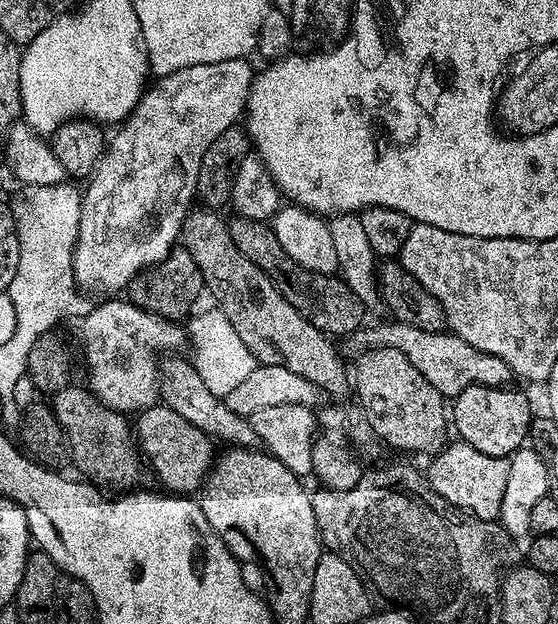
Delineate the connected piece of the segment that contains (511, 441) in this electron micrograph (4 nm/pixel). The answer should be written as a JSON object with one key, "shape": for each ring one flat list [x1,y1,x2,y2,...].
{"shape":[[512,386,468,387,463,389,451,403,451,427,458,431,460,442,479,449,491,457,504,459,519,450,529,435,533,423,533,407,521,391,512,391]]}

